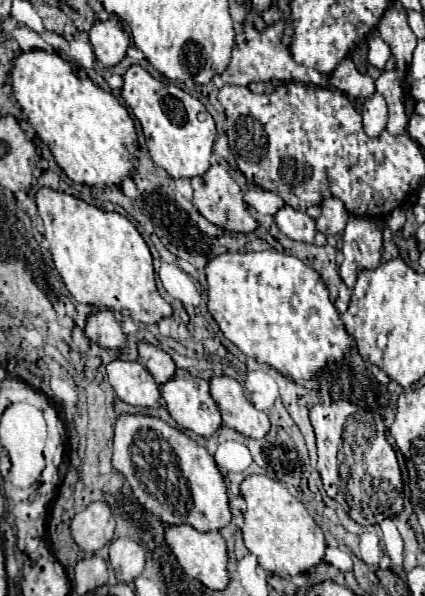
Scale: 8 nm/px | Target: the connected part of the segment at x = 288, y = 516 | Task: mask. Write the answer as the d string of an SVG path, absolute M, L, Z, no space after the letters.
M248 475L240 483L246 501L242 539L250 553L258 557L258 565L278 577L296 577L324 559L326 541L306 507L290 495L290 491L268 475Z

